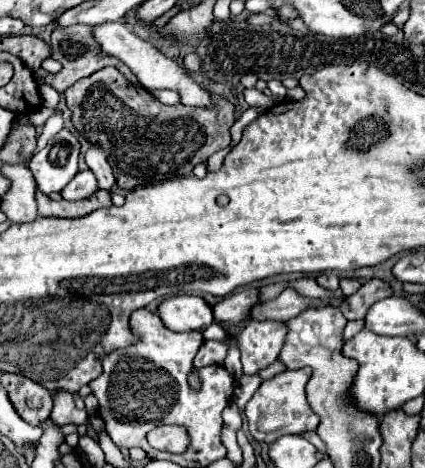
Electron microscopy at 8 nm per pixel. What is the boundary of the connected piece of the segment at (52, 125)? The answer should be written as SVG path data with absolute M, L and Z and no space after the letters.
M60 113L53 115L47 120L43 127L42 134L37 139L35 153L42 150L47 145L49 139L63 128L63 123L62 115Z

